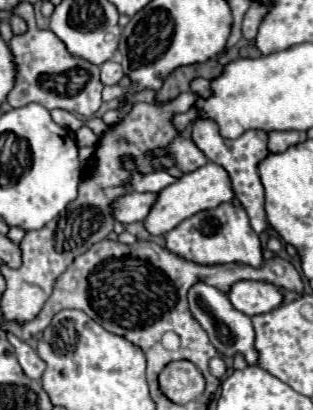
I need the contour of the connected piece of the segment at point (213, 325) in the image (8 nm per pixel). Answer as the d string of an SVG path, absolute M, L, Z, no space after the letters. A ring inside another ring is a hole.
M193 284L193 288L189 288L187 292L187 300L189 300L189 310L193 314L193 318L201 324L201 328L207 332L211 344L217 348L217 352L221 352L223 356L235 356L235 352L243 352L245 360L249 364L257 362L257 350L253 348L253 340L255 340L255 332L253 332L253 324L251 318L239 310L233 308L233 304L229 302L227 294L219 292L217 288L209 286L209 284Z

